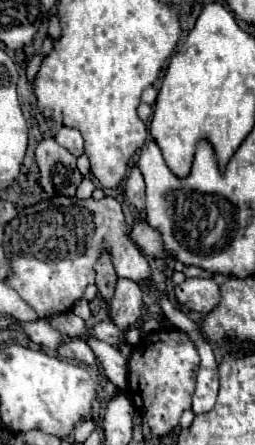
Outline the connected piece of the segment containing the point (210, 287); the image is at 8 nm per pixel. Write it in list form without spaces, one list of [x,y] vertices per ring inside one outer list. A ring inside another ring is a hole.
[[[187,278],[175,288],[175,296],[185,308],[209,314],[221,300],[221,288],[209,278]]]

